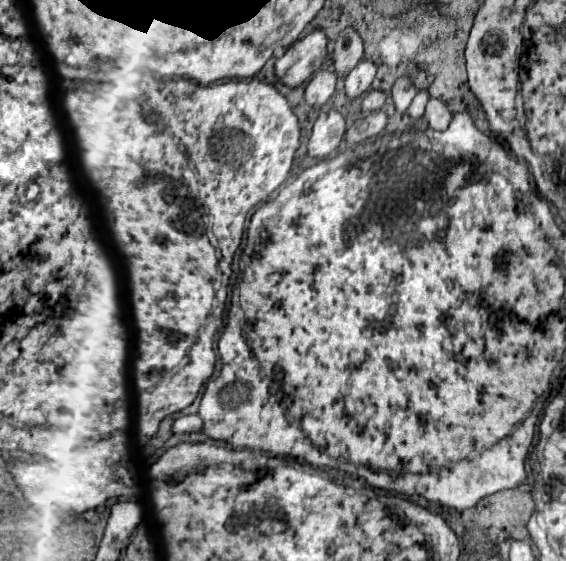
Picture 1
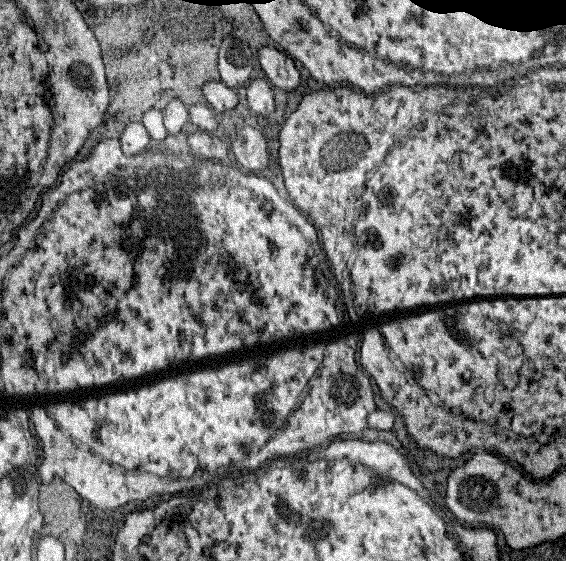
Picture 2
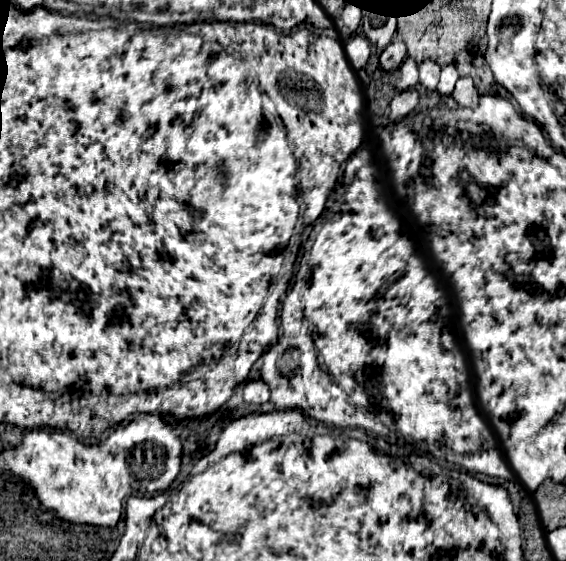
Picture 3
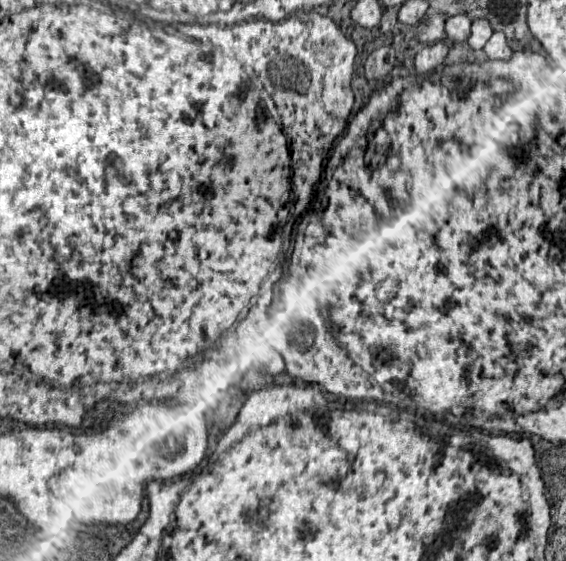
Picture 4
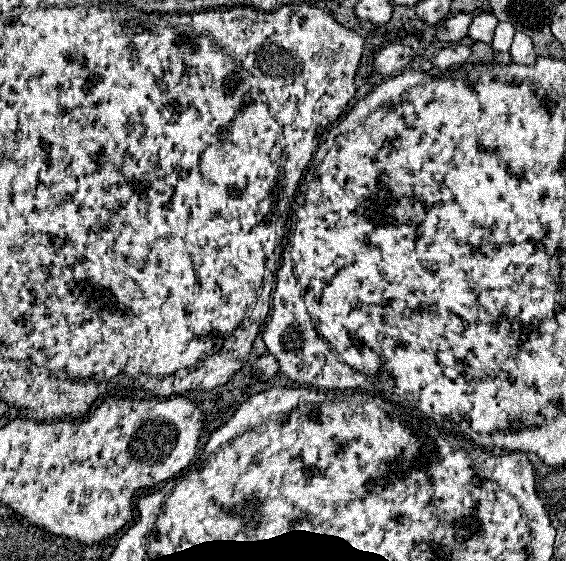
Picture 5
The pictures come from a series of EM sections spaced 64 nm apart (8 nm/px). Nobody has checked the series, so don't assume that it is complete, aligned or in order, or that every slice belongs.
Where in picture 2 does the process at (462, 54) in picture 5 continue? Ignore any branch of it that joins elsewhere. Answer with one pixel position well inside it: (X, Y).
(201, 143)

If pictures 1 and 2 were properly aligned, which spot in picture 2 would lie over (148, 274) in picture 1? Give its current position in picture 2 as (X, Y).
(415, 298)

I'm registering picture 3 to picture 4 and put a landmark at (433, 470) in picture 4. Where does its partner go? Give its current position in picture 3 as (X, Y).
(421, 510)

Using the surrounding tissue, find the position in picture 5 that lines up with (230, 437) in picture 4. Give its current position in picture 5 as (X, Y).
(218, 442)

